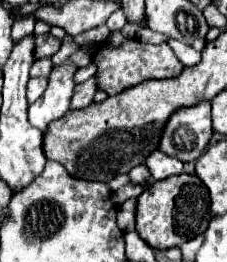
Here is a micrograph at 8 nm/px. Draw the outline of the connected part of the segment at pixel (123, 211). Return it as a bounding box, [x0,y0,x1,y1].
[117,199,137,233]

